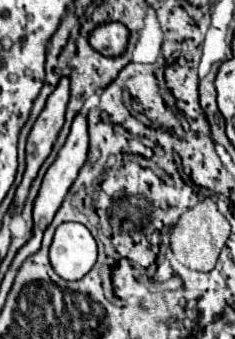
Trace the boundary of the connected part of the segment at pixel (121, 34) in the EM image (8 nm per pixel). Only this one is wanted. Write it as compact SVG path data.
M108 22L90 32L90 46L104 56L118 56L126 50L128 28L120 22Z

